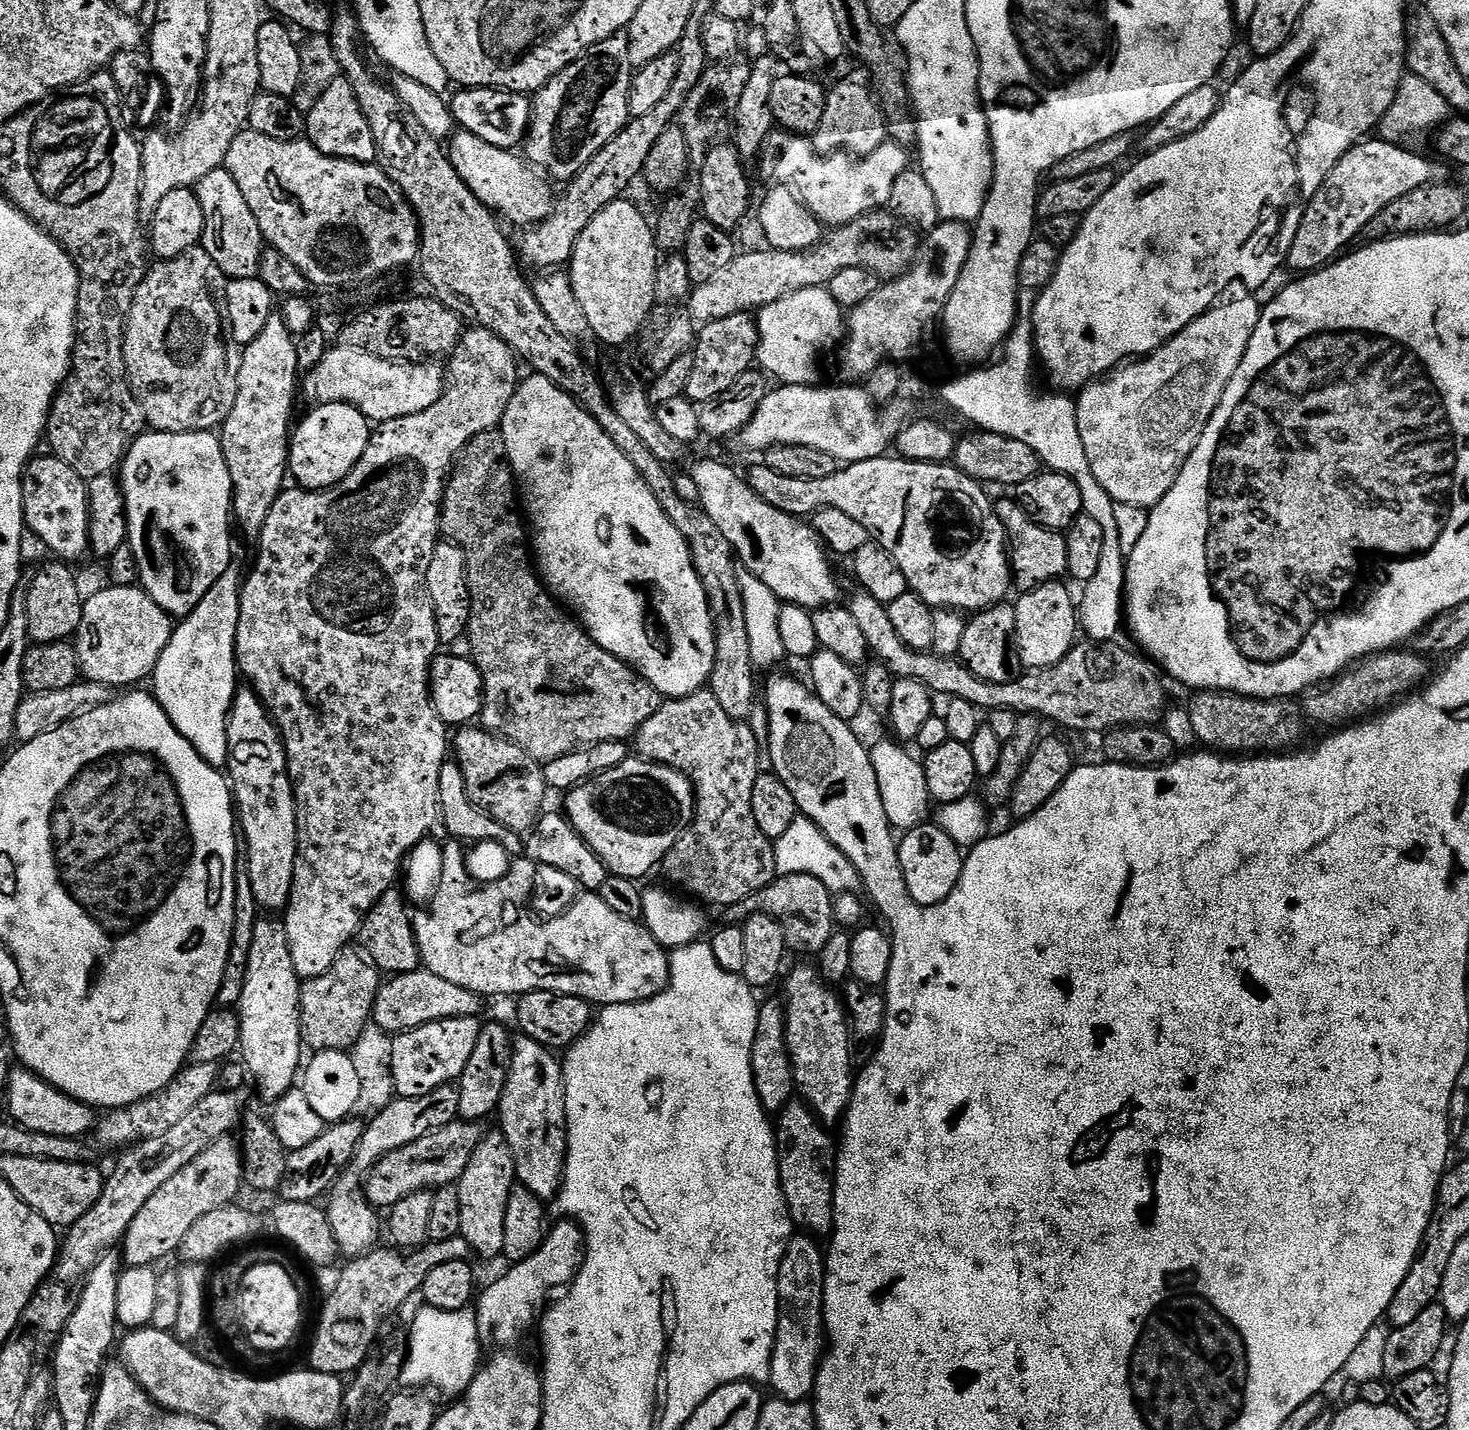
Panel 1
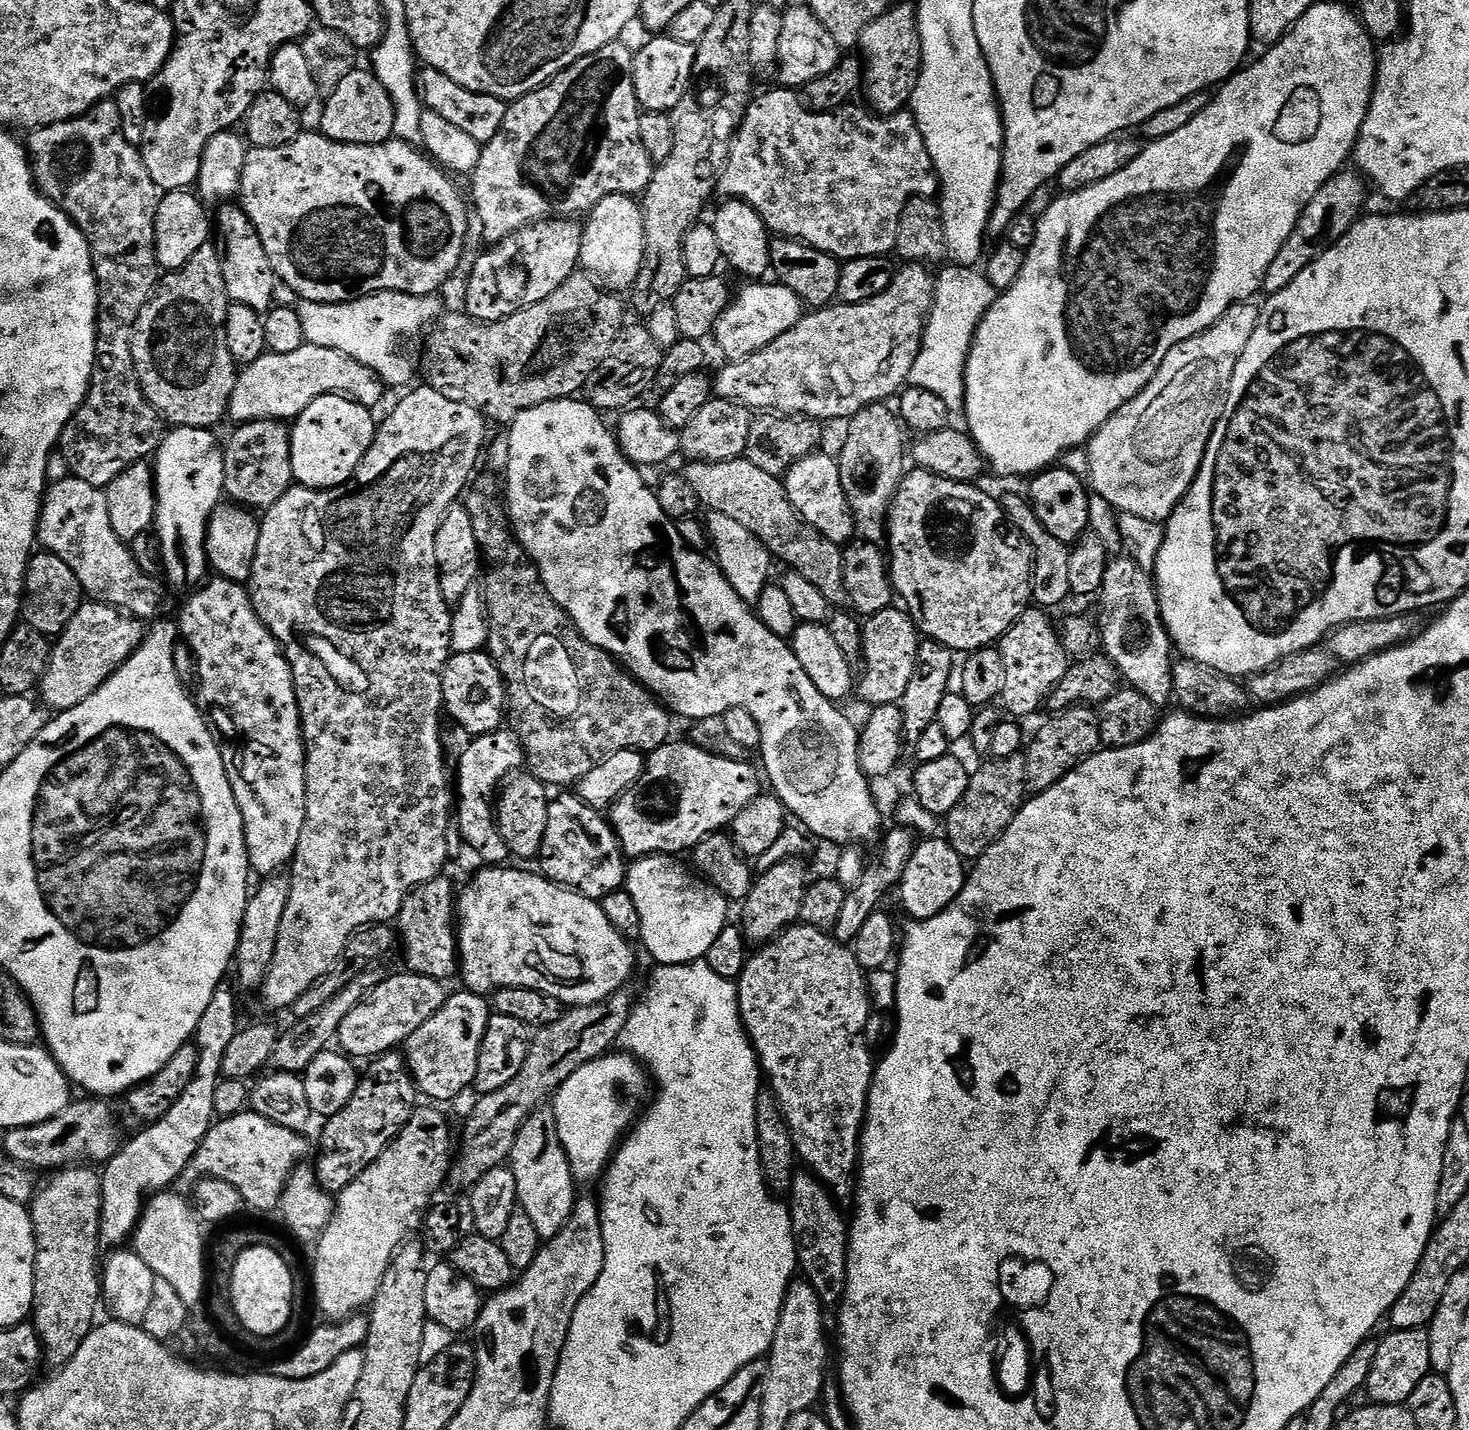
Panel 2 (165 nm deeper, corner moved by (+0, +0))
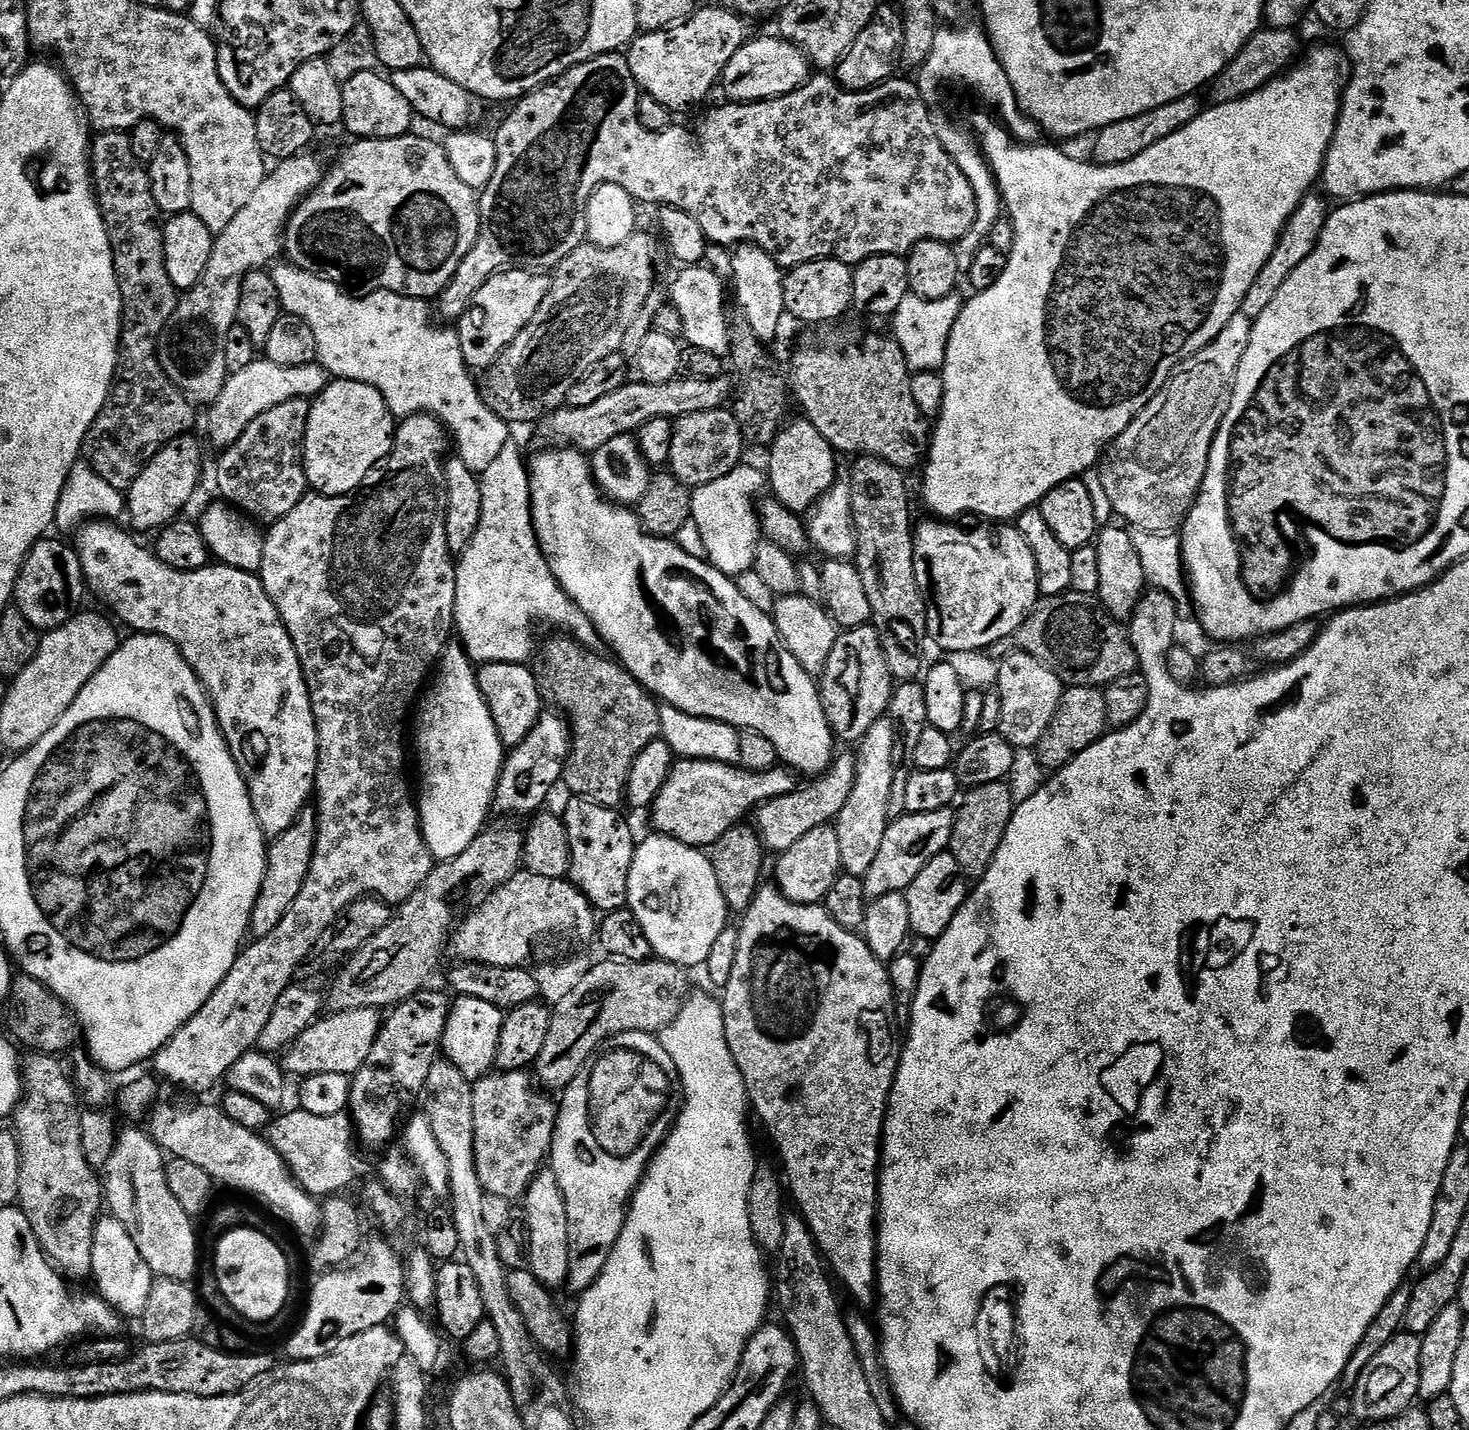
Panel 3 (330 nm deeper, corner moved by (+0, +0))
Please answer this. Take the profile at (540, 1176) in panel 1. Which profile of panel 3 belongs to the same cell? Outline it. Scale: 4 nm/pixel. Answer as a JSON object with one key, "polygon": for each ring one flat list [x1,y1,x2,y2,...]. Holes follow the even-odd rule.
{"polygon":[[541,1170,532,1180,522,1197,524,1217,522,1223,528,1229,530,1242,530,1262,527,1269,549,1290,563,1289,570,1274,570,1230,566,1218,564,1195,558,1186,558,1178,550,1170]]}

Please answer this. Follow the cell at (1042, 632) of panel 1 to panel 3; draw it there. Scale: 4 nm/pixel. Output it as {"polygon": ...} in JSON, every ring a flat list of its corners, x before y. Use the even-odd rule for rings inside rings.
{"polygon":[[1012,650,1008,657,999,661,1000,669,994,690,1002,698,1002,718,1000,719,1001,736,1019,749,1035,749,1042,734,1054,722,1058,706,1062,702,1066,686,1042,662,1019,650]]}

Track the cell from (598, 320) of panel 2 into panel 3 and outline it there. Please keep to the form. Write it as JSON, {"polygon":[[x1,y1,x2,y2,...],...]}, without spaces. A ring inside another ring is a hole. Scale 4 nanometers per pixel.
{"polygon":[[638,230,630,238,626,238,624,244,619,244,613,248,600,248,596,244,583,243,579,248,566,257,564,261,557,264,550,276,548,293,546,298,542,298,542,306,538,306,538,314,534,314,534,318,530,318,530,322,520,331,518,338,514,338,514,342,510,342,510,346,506,346,506,350,497,360,492,363,492,367,488,369,482,380,482,395,484,402,490,406,490,410,494,410,494,414,498,414,498,418,502,418,510,426,516,424,532,424,544,419,557,408,565,407,568,403,568,395,570,394,570,386,574,386,574,382,578,382,578,378,582,378,582,374,586,374,586,370,593,368,598,362,602,362,606,358,617,355,622,346,622,338,625,337,625,331,629,329,630,324,642,309,646,298,654,290,652,284,656,276,656,244,650,237,644,233,644,230]]}

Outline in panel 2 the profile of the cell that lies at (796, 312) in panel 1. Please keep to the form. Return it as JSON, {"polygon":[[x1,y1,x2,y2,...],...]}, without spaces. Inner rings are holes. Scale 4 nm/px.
{"polygon":[[756,282,753,288,744,288,740,294,729,303,714,329,714,340,720,343,720,348,727,361,741,361,762,350,774,338,786,334,805,315,805,305,801,304,794,290,784,287,779,282]]}

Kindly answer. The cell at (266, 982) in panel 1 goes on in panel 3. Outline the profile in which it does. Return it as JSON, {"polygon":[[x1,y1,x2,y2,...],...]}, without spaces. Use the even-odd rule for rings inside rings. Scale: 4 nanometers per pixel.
{"polygon":[[305,806,298,814,294,826,290,826,286,834,275,837,268,844,262,886,258,890,258,898,254,902,254,910,248,923,251,935,255,939,261,940,266,938,266,934,271,934,278,927,278,922,286,918,286,910,294,906,294,898,298,898,298,893,302,891,306,874,310,874,310,862,314,858,314,842,317,834,318,822,315,807]]}

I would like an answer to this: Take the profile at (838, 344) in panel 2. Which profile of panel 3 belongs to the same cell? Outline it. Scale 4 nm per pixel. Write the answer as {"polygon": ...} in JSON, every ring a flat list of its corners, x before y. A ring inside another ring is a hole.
{"polygon":[[677,378,657,384,632,383,625,382,618,390,606,394,606,398,598,398,598,402,590,402,590,406,557,408,539,421,538,429,540,428,541,438,549,440,548,444,552,446,567,446,585,454,591,454,598,450,598,446,606,446,610,438,631,436,639,432,641,426,654,418,675,421,677,416,723,408,729,403,734,392,733,381,728,378,719,380]]}

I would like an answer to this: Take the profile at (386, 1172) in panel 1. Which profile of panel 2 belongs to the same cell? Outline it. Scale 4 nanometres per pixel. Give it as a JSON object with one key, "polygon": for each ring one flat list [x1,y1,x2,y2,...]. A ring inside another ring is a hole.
{"polygon":[[621,990,597,1004,569,1007,564,1016,554,1022,554,1026,539,1029,531,1037,526,1066,518,1070,518,1078,514,1078,514,1082,506,1082,502,1090,477,1099,476,1109,464,1124,464,1133,458,1136,460,1153,457,1156,455,1153,450,1164,450,1184,452,1180,454,1187,471,1190,482,1174,490,1174,490,1170,501,1167,511,1157,514,1138,530,1114,551,1101,562,1082,566,1082,574,1070,605,1055,613,1047,611,1044,619,1041,633,1007,634,996,632,1000,628,990]]}

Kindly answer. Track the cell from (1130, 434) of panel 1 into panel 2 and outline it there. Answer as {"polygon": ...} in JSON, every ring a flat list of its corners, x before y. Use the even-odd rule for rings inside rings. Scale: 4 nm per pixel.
{"polygon":[[1245,302,1230,306,1230,310,1215,326,1174,346,1174,350,1166,354,1162,366,1158,366,1158,374,1154,374,1146,390,1139,392,1133,400,1127,400,1122,410,1114,413,1088,441,1087,479,1091,491,1106,498,1117,513,1125,512,1135,514,1137,518,1167,522,1190,490,1200,472,1206,446,1224,413,1230,382,1234,378,1234,366,1238,366,1238,358,1242,358,1242,350,1246,350,1246,342,1250,342,1258,326,1260,308,1254,305]]}

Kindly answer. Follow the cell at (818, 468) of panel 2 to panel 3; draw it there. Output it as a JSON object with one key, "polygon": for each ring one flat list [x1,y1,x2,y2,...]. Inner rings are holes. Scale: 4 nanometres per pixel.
{"polygon":[[797,418,783,425,777,433,775,440,767,449,768,468,766,467,766,484,771,495,782,507,797,514,807,514,826,494,826,490,837,483,836,449,814,430,809,420]]}

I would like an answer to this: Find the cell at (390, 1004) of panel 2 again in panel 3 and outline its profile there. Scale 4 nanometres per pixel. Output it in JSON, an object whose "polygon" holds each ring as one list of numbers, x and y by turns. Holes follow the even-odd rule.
{"polygon":[[375,1008,333,1012,312,1024,283,1053,282,1067,289,1077,303,1078,314,1074,355,1076,367,1064,380,1032,382,1016]]}

